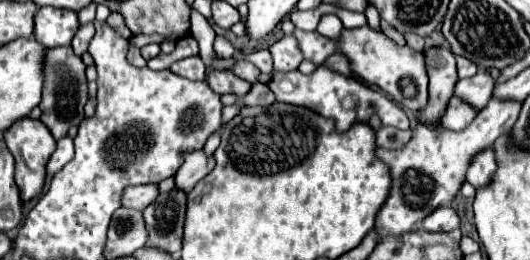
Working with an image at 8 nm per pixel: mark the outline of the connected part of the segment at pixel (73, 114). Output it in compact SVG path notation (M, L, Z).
M53 47L45 49L43 59L43 99L39 103L43 115L41 123L51 131L55 139L65 135L71 125L79 125L83 119L83 107L87 103L87 79L85 79L85 65L81 57L73 53L71 47Z

